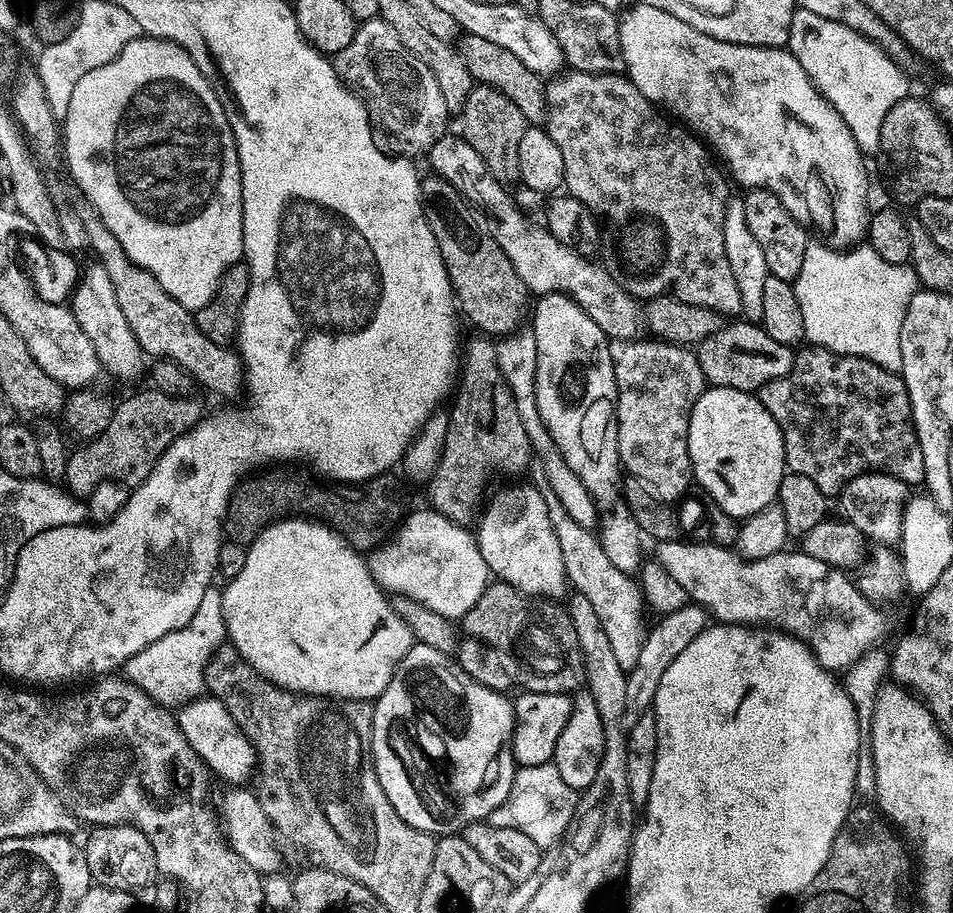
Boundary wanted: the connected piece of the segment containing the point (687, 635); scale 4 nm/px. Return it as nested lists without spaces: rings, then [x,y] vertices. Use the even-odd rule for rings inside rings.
[[[689,603],[682,610],[674,610],[674,614],[660,616],[657,623],[645,633],[642,651],[638,654],[638,662],[632,669],[627,671],[626,682],[626,710],[624,711],[625,723],[631,724],[652,707],[653,698],[656,697],[658,685],[662,680],[662,674],[698,634],[702,634],[705,628],[709,627],[710,617],[703,608]]]

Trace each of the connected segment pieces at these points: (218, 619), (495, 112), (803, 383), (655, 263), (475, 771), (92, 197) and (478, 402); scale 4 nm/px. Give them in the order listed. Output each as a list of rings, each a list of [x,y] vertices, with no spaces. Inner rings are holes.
[[[210,587],[202,594],[202,600],[198,604],[198,610],[195,611],[194,617],[190,620],[186,627],[180,627],[170,634],[163,635],[157,644],[164,644],[164,648],[160,648],[160,652],[168,652],[168,660],[160,660],[160,676],[164,676],[164,680],[160,680],[160,684],[156,684],[156,688],[148,688],[148,672],[152,672],[152,664],[148,664],[148,649],[143,648],[136,655],[132,655],[128,659],[124,667],[124,676],[136,688],[142,689],[153,703],[166,706],[174,702],[175,705],[188,703],[195,700],[197,694],[188,692],[188,696],[184,696],[184,692],[180,692],[180,668],[188,668],[188,660],[192,660],[192,656],[196,656],[196,652],[200,652],[200,660],[196,660],[196,672],[205,672],[205,667],[209,662],[209,658],[215,655],[216,650],[225,641],[227,632],[225,630],[224,620],[224,604],[223,593],[217,587]],[[192,632],[200,632],[200,636],[192,636]],[[172,648],[176,648],[176,660],[172,660]]]
[[[476,84],[470,90],[470,98],[466,98],[466,106],[458,114],[459,131],[466,142],[478,152],[489,173],[498,181],[519,181],[518,146],[522,142],[522,134],[530,127],[526,118],[522,118],[522,110],[506,98],[498,90],[486,84]]]
[[[804,346],[796,352],[796,361],[790,370],[782,378],[774,378],[774,382],[766,382],[766,386],[758,389],[758,395],[762,406],[770,410],[770,418],[778,422],[778,430],[782,430],[782,442],[784,443],[784,462],[788,472],[794,474],[803,474],[805,478],[810,478],[818,490],[829,498],[839,497],[840,491],[851,482],[855,476],[860,476],[864,472],[885,472],[894,478],[898,478],[909,486],[923,485],[924,471],[922,470],[922,446],[918,446],[916,441],[916,431],[912,421],[912,407],[910,406],[910,394],[906,390],[903,379],[895,372],[888,372],[885,368],[870,362],[862,360],[857,356],[838,356],[828,348],[818,348],[815,346]]]
[[[575,70],[569,71],[567,74],[569,75],[563,75],[547,83],[548,123],[546,127],[550,138],[554,138],[558,150],[562,150],[564,188],[567,195],[578,198],[578,202],[582,202],[582,206],[589,208],[596,215],[596,219],[600,221],[607,239],[608,236],[612,239],[612,248],[616,251],[617,262],[620,263],[618,276],[625,290],[644,302],[655,296],[671,294],[690,306],[706,306],[706,310],[714,310],[725,318],[739,317],[742,313],[742,294],[738,294],[738,282],[734,282],[734,274],[730,270],[730,262],[726,258],[726,242],[722,242],[724,203],[730,195],[729,181],[723,171],[720,173],[716,169],[717,161],[710,155],[709,149],[687,127],[673,122],[657,105],[651,104],[642,94],[642,90],[638,90],[638,86],[634,86],[634,82],[629,80],[627,75],[590,74]]]
[[[413,643],[412,649],[402,658],[402,662],[394,670],[390,682],[382,695],[377,696],[372,710],[372,761],[378,774],[378,782],[382,782],[382,790],[386,798],[390,798],[390,806],[398,810],[398,814],[410,827],[428,832],[434,837],[454,836],[463,833],[465,828],[477,822],[487,821],[488,816],[506,802],[510,794],[510,786],[514,782],[514,774],[518,767],[512,753],[512,728],[516,724],[516,713],[511,699],[503,692],[495,692],[482,682],[474,682],[462,666],[456,664],[455,659],[449,653],[442,650],[433,650],[431,646]]]
[[[151,38],[135,40],[126,46],[126,50],[122,50],[122,54],[118,54],[118,58],[106,66],[98,66],[98,70],[90,70],[90,74],[81,78],[78,86],[74,86],[70,110],[66,110],[66,118],[62,122],[62,155],[66,161],[66,171],[79,195],[83,199],[85,196],[92,203],[93,210],[100,215],[97,216],[99,223],[120,243],[133,264],[149,272],[160,283],[162,290],[166,290],[166,294],[173,296],[183,308],[195,310],[206,306],[210,298],[214,298],[226,270],[244,260],[242,174],[236,139],[224,113],[223,100],[216,95],[216,89],[202,74],[202,70],[194,66],[194,58],[190,58],[190,54],[186,54],[177,44]]]
[[[476,334],[465,348],[463,345],[462,367],[455,392],[456,401],[450,404],[445,449],[427,487],[435,511],[456,524],[468,526],[471,520],[473,523],[482,504],[482,497],[476,493],[476,484],[486,484],[490,478],[484,472],[484,464],[496,460],[500,452],[512,452],[512,460],[530,460],[534,453],[532,443],[526,438],[526,430],[522,430],[522,422],[518,419],[514,394],[510,394],[510,386],[506,386],[506,378],[502,378],[502,370],[498,368],[496,344],[489,337]]]

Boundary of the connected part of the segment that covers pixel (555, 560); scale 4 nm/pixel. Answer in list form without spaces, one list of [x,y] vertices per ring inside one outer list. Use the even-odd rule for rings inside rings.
[[[531,482],[504,484],[492,497],[490,496],[487,497],[478,516],[480,529],[475,529],[474,532],[476,545],[480,547],[480,553],[486,562],[489,573],[497,581],[514,586],[525,596],[560,598],[562,595],[561,597],[563,597],[565,595],[564,588],[566,589],[566,577],[562,562],[562,550],[558,547],[558,534],[554,534],[554,526],[550,522],[550,510],[546,510],[546,502],[535,484]]]

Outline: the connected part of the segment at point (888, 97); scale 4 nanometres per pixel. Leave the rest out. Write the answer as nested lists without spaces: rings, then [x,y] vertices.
[[[797,8],[790,22],[786,47],[798,58],[798,66],[802,66],[813,86],[842,118],[861,153],[879,153],[880,131],[886,114],[910,96],[901,65],[861,32],[855,32],[842,22],[830,22],[830,18],[818,18],[818,14],[801,8]]]

